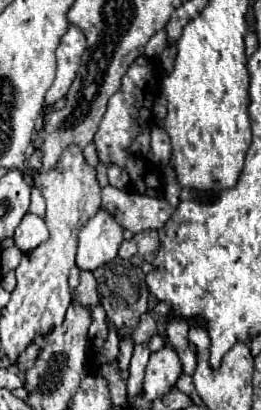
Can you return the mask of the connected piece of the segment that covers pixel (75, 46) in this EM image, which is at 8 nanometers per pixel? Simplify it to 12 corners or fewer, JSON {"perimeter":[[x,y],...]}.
{"perimeter":[[69,27],[57,47],[57,75],[43,113],[69,91],[85,51],[85,35]]}

